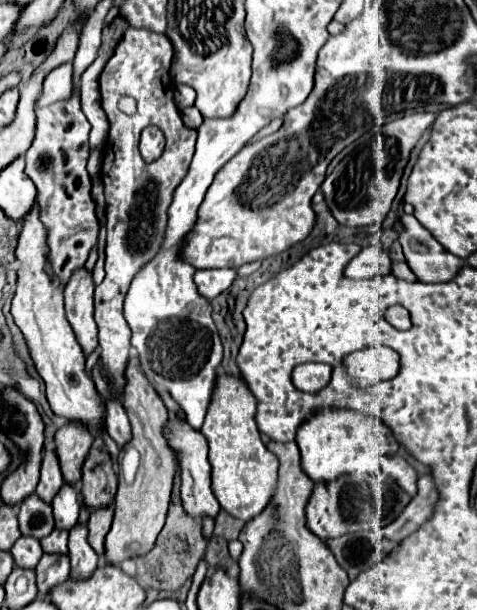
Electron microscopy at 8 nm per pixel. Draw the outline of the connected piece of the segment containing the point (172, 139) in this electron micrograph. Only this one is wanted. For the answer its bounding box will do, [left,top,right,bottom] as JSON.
[95,29,197,391]

